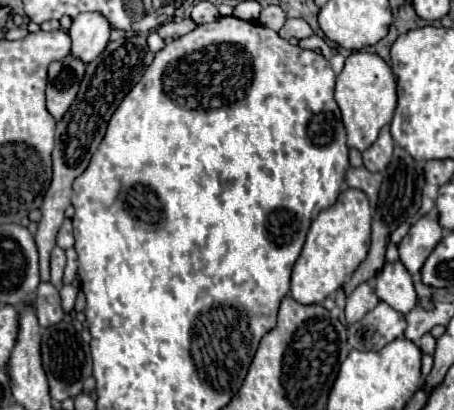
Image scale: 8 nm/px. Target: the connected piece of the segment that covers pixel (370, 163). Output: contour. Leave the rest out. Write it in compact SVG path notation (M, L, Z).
M384 126L378 134L378 140L368 150L362 152L364 166L370 172L384 172L392 158L392 150L394 150L394 140L390 136L390 126Z

